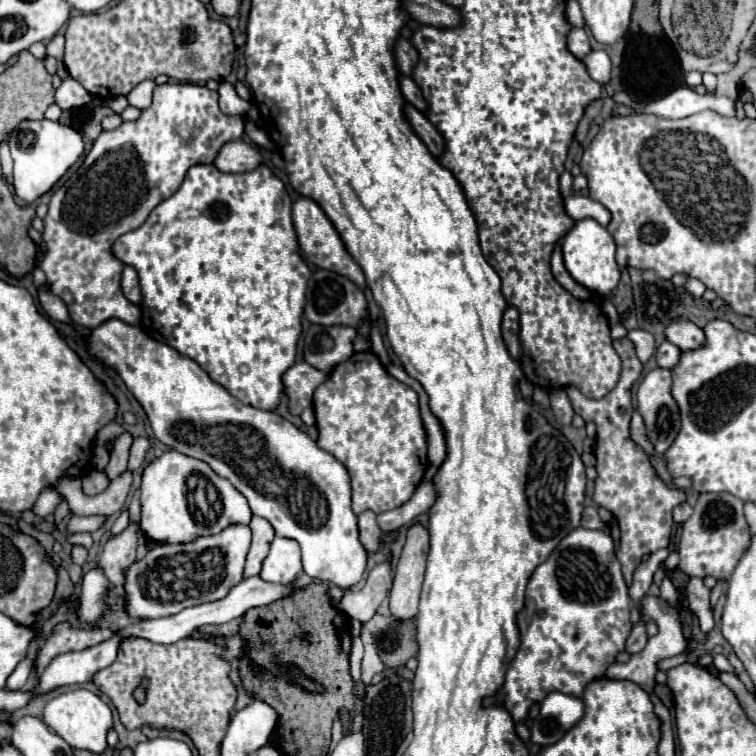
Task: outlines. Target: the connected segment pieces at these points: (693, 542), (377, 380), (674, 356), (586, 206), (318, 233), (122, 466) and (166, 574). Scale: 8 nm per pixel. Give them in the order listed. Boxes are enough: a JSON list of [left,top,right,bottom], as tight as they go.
[[678,493,750,579],[314,351,426,515],[658,341,682,369],[564,195,610,225],[292,197,366,289],[102,433,132,481],[124,525,252,619]]

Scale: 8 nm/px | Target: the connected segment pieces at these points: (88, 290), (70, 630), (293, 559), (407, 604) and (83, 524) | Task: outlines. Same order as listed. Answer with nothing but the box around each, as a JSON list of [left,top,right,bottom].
[[38,83,244,329],[34,623,114,677],[260,537,302,583],[390,523,428,619],[68,517,106,533]]

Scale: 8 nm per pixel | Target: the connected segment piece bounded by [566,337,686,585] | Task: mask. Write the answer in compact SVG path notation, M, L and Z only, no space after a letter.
M618 339L614 341L614 349L622 359L622 373L616 383L616 387L602 399L588 399L580 393L578 387L568 385L566 393L572 401L574 411L584 421L594 421L596 425L596 442L594 455L598 459L596 463L596 489L594 489L594 503L608 509L620 527L620 549L618 549L618 561L622 565L622 573L626 579L626 585L632 585L632 575L636 567L642 563L644 555L650 555L662 547L668 547L670 543L670 531L672 531L672 509L686 501L686 493L676 487L668 487L656 473L656 469L650 465L650 457L644 453L642 447L638 447L630 437L630 421L632 417L632 401L630 401L630 389L642 375L642 363L634 353L634 345L630 339Z

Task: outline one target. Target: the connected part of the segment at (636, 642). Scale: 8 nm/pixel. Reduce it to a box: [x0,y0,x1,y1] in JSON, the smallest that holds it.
[626,619,648,653]

